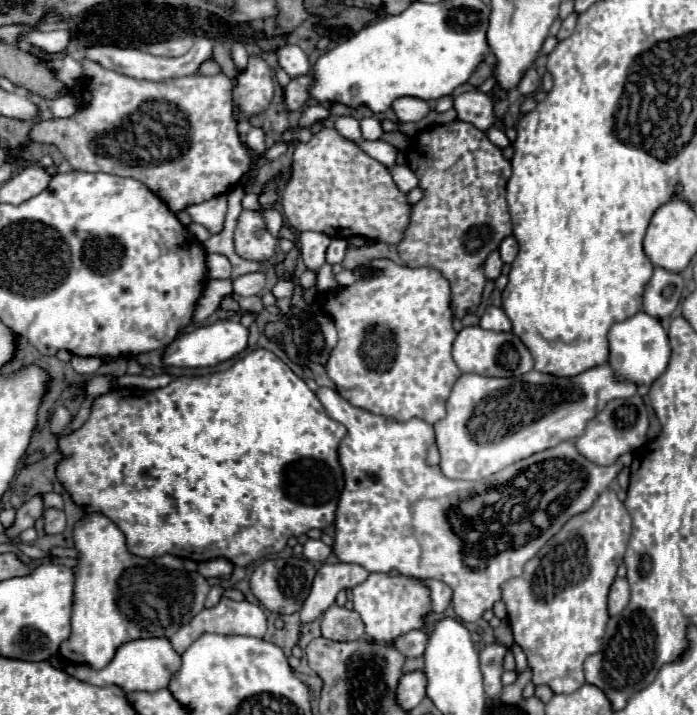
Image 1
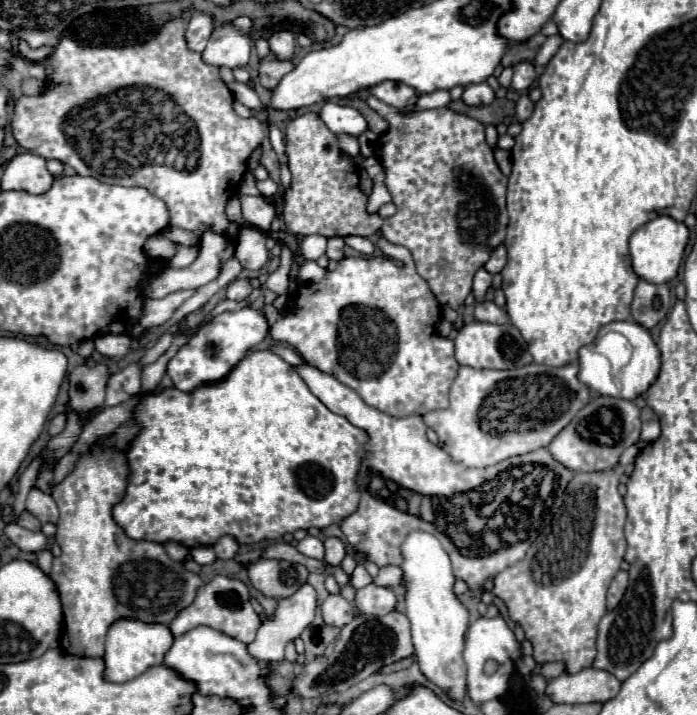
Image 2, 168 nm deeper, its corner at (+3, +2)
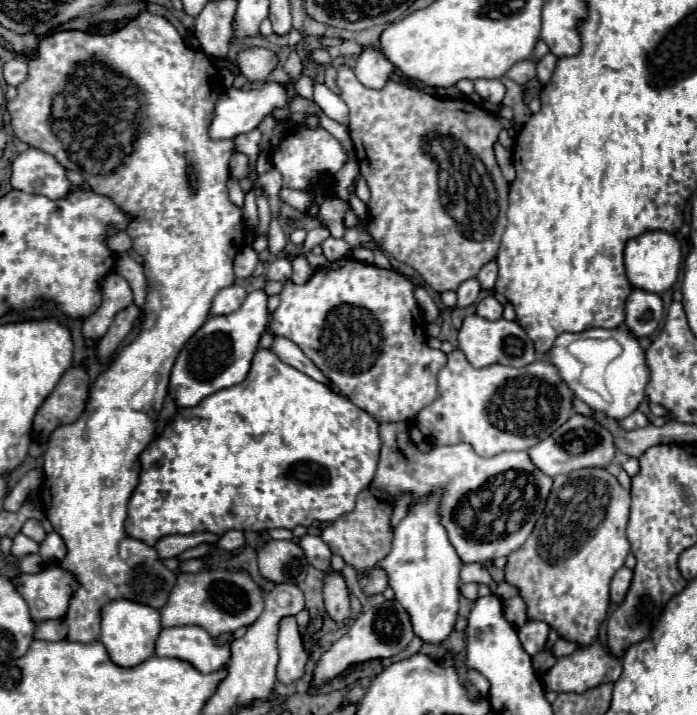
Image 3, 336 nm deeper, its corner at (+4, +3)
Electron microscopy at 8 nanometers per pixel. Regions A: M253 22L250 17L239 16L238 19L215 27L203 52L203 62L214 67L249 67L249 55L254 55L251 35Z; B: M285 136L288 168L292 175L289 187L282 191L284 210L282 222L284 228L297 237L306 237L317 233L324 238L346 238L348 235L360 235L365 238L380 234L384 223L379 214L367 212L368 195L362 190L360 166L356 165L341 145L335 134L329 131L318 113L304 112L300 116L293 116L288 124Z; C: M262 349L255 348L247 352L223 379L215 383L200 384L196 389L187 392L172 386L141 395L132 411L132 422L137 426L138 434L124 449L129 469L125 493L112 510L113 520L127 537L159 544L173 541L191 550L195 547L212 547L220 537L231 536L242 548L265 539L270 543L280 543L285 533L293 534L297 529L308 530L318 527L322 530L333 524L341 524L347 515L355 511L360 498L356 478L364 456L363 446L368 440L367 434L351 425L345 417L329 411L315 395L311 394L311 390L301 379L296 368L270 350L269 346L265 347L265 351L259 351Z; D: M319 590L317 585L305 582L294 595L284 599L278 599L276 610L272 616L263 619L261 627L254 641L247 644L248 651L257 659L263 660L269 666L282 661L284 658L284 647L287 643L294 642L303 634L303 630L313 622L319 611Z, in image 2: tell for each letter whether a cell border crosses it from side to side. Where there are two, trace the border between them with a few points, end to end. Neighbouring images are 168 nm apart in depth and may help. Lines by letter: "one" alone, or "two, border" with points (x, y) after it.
A: one
B: one
C: one
D: one

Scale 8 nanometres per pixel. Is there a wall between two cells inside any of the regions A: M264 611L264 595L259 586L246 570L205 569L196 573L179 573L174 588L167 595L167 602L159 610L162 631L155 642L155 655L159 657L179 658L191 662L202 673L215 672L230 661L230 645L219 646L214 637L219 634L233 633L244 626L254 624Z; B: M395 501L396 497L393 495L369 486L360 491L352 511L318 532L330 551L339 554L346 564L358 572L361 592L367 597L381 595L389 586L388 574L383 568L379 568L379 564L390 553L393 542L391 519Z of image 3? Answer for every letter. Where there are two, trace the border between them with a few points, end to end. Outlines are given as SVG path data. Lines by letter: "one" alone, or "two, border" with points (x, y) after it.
A: two, border (163, 627), (187, 624), (199, 625), (213, 637)
B: one

